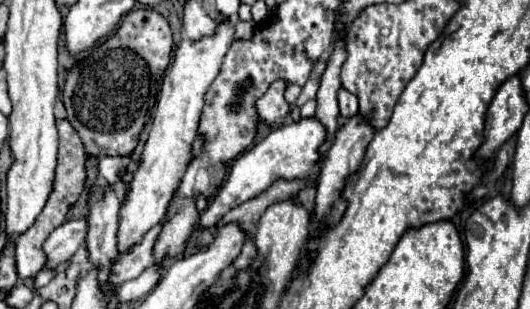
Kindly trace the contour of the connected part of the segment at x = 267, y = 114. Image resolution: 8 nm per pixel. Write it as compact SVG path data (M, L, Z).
M275 81L275 85L271 85L271 89L257 101L257 111L263 121L271 125L281 125L285 121L291 111L291 105L283 97L285 87L287 85L283 85L283 81Z

